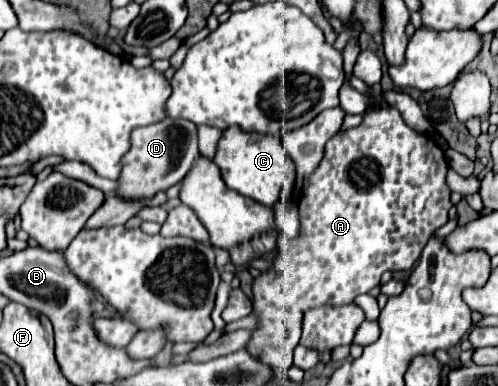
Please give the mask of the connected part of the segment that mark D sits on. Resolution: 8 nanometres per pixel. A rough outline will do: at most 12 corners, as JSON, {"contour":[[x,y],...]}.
{"contour":[[162,119],[130,133],[116,195],[150,199],[200,155],[196,125]]}

